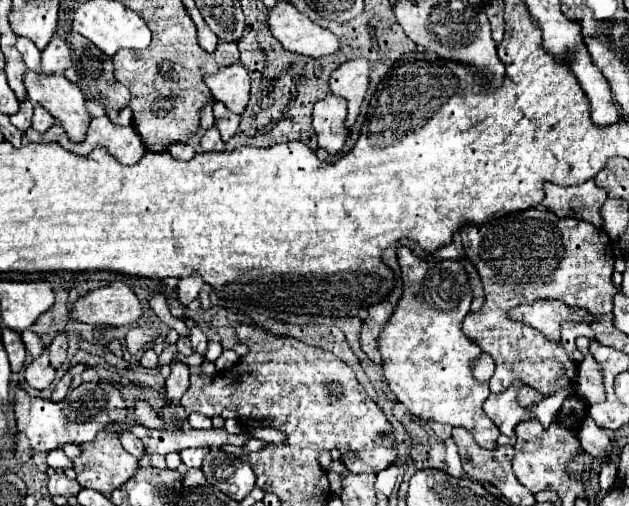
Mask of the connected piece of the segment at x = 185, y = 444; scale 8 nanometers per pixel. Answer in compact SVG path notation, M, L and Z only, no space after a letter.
M116 424L118 434L122 434L124 430L134 432L137 438L142 440L142 444L146 444L146 452L150 454L170 454L170 452L180 452L186 448L198 448L198 446L216 446L220 448L222 444L236 444L242 446L246 444L250 438L242 432L238 436L228 434L226 430L150 430L144 426L126 426L126 424Z

